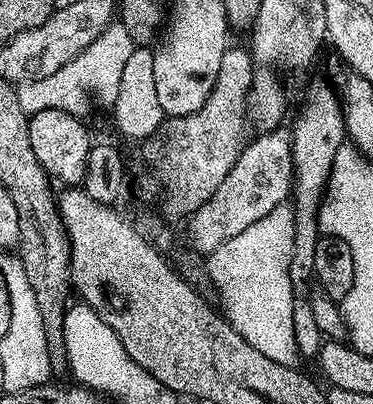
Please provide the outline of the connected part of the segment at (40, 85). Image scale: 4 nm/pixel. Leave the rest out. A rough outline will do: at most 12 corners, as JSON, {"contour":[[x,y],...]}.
{"contour":[[114,22],[67,66],[16,85],[28,117],[112,106],[135,45]]}

